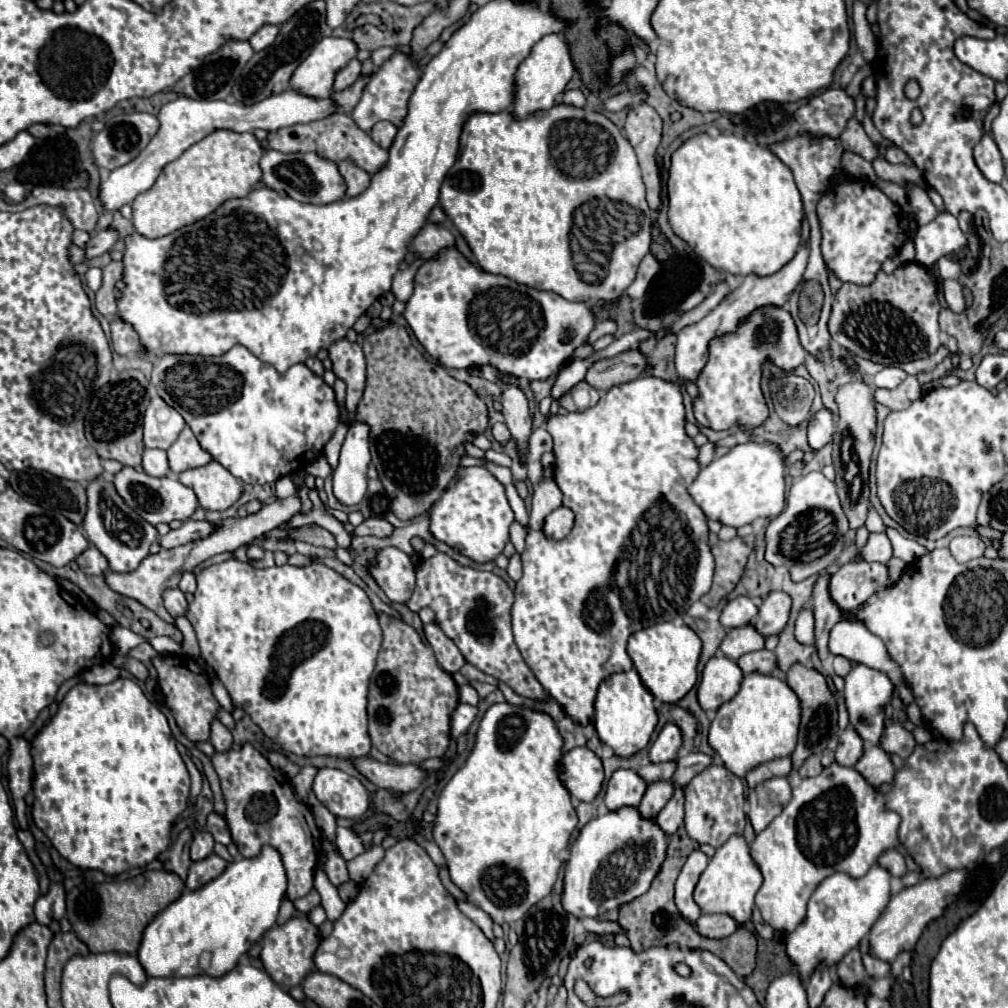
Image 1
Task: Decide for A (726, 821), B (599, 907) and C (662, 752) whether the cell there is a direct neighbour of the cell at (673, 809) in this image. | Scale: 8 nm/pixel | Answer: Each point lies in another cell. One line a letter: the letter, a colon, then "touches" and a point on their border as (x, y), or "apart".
A: touches (683, 806)
B: touches (660, 829)
C: apart

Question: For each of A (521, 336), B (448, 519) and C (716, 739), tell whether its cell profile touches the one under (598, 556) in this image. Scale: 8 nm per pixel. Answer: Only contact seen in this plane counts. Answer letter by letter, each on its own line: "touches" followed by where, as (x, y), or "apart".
A: apart
B: touches (504, 492)
C: apart

